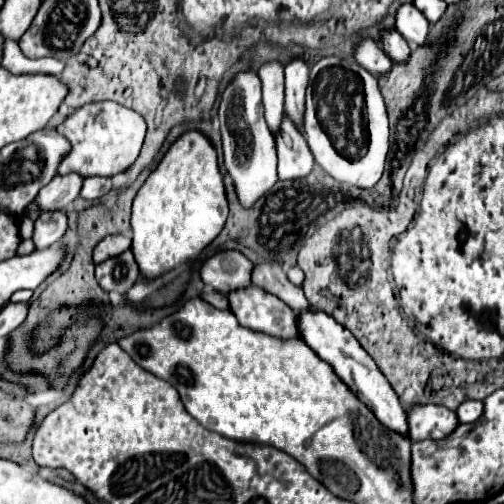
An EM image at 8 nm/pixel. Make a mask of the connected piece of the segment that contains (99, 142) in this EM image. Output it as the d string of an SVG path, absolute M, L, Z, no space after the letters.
M100 101L84 105L82 109L66 117L66 121L56 127L56 131L62 133L72 143L72 151L58 167L58 175L82 173L84 177L90 175L112 177L120 171L126 171L140 155L146 135L146 121L132 109L126 109L112 101Z

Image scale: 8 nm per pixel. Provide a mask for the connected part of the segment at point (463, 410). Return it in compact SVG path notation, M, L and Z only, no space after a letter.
M464 401L458 409L456 415L462 423L474 423L478 417L484 413L484 403L482 401Z

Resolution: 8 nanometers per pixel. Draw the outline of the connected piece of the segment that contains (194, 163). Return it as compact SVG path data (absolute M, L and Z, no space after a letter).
M200 131L182 133L148 175L132 203L132 251L148 279L194 259L222 231L228 217L224 177L212 141Z

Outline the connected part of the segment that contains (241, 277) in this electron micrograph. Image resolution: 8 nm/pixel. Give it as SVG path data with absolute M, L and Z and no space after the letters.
M222 249L208 257L200 267L200 279L210 289L228 295L234 289L248 287L252 263L236 249Z

